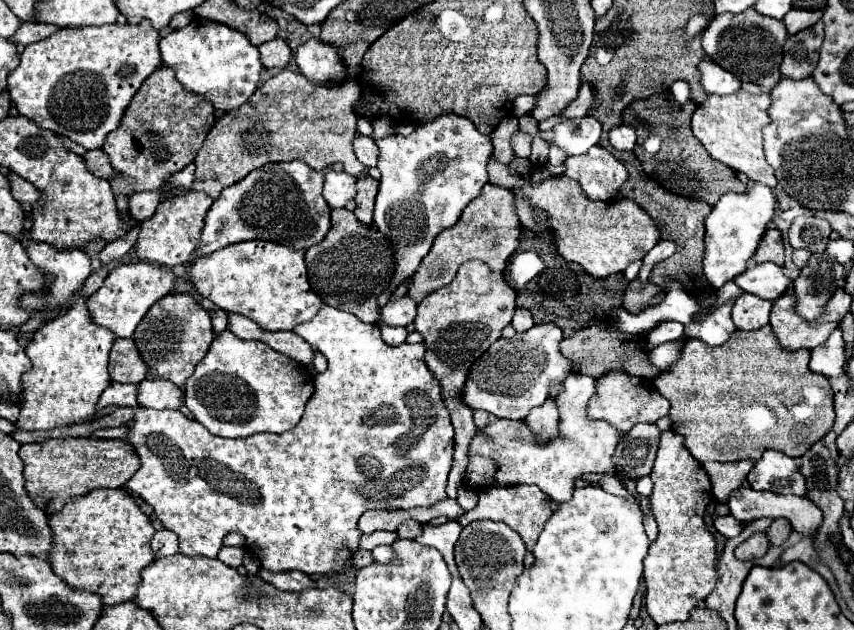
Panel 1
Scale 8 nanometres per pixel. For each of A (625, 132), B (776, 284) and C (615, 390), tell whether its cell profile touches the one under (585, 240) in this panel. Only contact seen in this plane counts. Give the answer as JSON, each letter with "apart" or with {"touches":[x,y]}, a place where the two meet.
{"A":"apart","B":"apart","C":"apart"}

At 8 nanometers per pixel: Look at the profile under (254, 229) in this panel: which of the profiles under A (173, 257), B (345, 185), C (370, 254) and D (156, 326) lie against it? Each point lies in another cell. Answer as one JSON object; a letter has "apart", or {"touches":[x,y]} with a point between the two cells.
{"A":{"touches":[203,228]},"B":{"touches":[322,191]},"C":{"touches":[325,235]},"D":"apart"}

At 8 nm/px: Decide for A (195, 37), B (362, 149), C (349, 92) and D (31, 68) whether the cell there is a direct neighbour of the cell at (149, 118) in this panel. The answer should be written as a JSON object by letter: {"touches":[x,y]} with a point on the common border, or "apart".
{"A":{"touches":[188,88]},"B":"apart","C":{"touches":[203,142]},"D":{"touches":[129,104]}}

